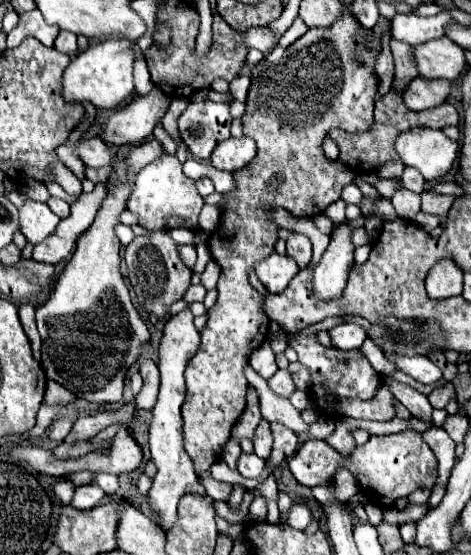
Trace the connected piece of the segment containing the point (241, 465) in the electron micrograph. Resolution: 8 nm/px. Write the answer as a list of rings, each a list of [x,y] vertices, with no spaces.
[[[248,453],[240,455],[240,459],[238,459],[238,473],[242,477],[258,479],[262,471],[264,471],[264,459],[260,459],[256,455],[248,455]]]

